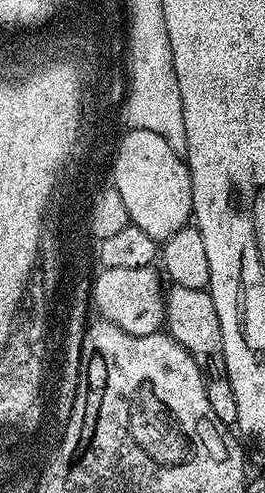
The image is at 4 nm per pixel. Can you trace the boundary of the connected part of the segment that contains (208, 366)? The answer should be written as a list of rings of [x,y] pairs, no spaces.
[[[169,286],[164,300],[164,322],[167,334],[185,347],[192,354],[194,361],[204,373],[208,384],[210,409],[219,417],[221,423],[235,424],[238,405],[234,401],[234,393],[230,389],[230,381],[224,374],[224,354],[222,353],[222,329],[218,325],[218,313],[214,309],[214,301],[207,290],[182,289]]]

